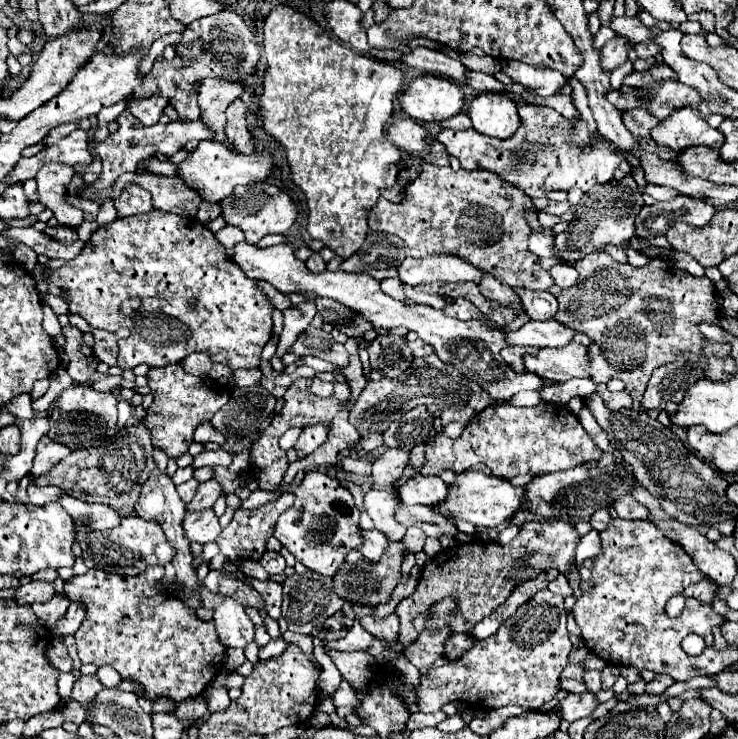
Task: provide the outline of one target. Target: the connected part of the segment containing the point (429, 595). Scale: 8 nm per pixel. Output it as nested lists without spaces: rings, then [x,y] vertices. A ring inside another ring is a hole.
[[[538,520],[538,522],[524,522],[520,526],[518,536],[506,546],[476,538],[472,542],[454,544],[442,550],[424,564],[414,594],[402,600],[396,608],[396,614],[400,618],[400,644],[412,642],[412,620],[418,614],[424,614],[444,596],[456,600],[456,610],[448,618],[448,628],[454,634],[458,632],[468,634],[476,626],[476,622],[490,616],[500,604],[504,604],[514,586],[518,586],[520,582],[532,580],[534,576],[546,572],[552,566],[556,566],[558,570],[570,568],[574,562],[574,550],[578,540],[580,536],[572,524],[562,520],[546,520],[546,522]]]

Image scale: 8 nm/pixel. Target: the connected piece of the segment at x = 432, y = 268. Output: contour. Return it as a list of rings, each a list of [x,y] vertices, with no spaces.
[[[432,254],[426,258],[404,258],[398,266],[398,278],[402,284],[432,284],[432,282],[466,282],[480,280],[480,268],[466,264],[458,256]]]

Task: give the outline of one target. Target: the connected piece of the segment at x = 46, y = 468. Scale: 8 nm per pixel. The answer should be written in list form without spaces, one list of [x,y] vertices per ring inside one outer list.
[[[44,436],[40,440],[40,444],[38,444],[30,476],[44,476],[44,474],[48,474],[68,454],[70,454],[70,448],[64,448],[60,444],[52,444],[52,440],[48,440],[48,436]]]

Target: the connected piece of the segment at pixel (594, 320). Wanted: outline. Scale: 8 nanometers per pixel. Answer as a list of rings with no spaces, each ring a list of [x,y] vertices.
[[[596,252],[576,262],[574,268],[580,274],[578,282],[572,288],[562,290],[562,294],[556,298],[558,312],[554,320],[560,324],[568,324],[568,328],[586,334],[592,340],[592,344],[588,346],[590,380],[594,384],[606,384],[612,378],[620,378],[626,384],[626,390],[632,394],[634,408],[638,410],[654,368],[676,360],[678,352],[682,350],[700,350],[700,342],[704,340],[704,336],[698,330],[698,322],[718,320],[718,296],[714,292],[714,284],[706,276],[694,278],[688,272],[678,270],[672,260],[662,258],[654,258],[644,268],[634,268],[630,264],[614,262],[612,256],[608,256],[606,252]]]

